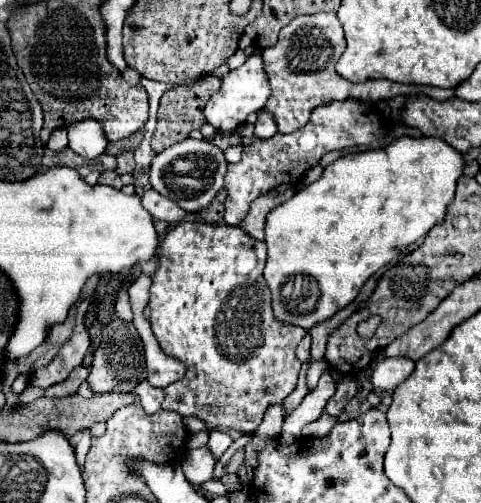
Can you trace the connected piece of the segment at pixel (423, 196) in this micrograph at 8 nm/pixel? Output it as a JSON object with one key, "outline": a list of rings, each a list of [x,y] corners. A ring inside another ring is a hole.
{"outline":[[[400,137],[398,141],[394,141],[392,145],[384,147],[384,149],[376,149],[376,151],[364,151],[364,153],[356,153],[356,155],[346,155],[340,157],[338,161],[334,161],[332,165],[328,165],[322,173],[322,177],[314,183],[310,183],[308,187],[302,187],[300,191],[294,193],[292,199],[284,201],[280,207],[276,207],[274,211],[268,213],[266,217],[266,245],[268,245],[268,261],[264,267],[264,279],[268,283],[268,289],[272,293],[272,309],[274,315],[280,323],[288,323],[288,325],[296,325],[302,329],[310,329],[316,323],[322,323],[326,319],[330,319],[336,311],[344,309],[348,303],[352,303],[360,291],[360,287],[368,281],[368,277],[372,277],[380,267],[392,263],[394,259],[406,255],[408,247],[418,243],[434,225],[438,225],[444,215],[448,205],[454,199],[454,189],[456,189],[456,179],[462,175],[464,169],[464,159],[462,155],[452,149],[444,139],[436,139],[436,137],[422,137],[422,139],[412,139],[412,137]]]}

